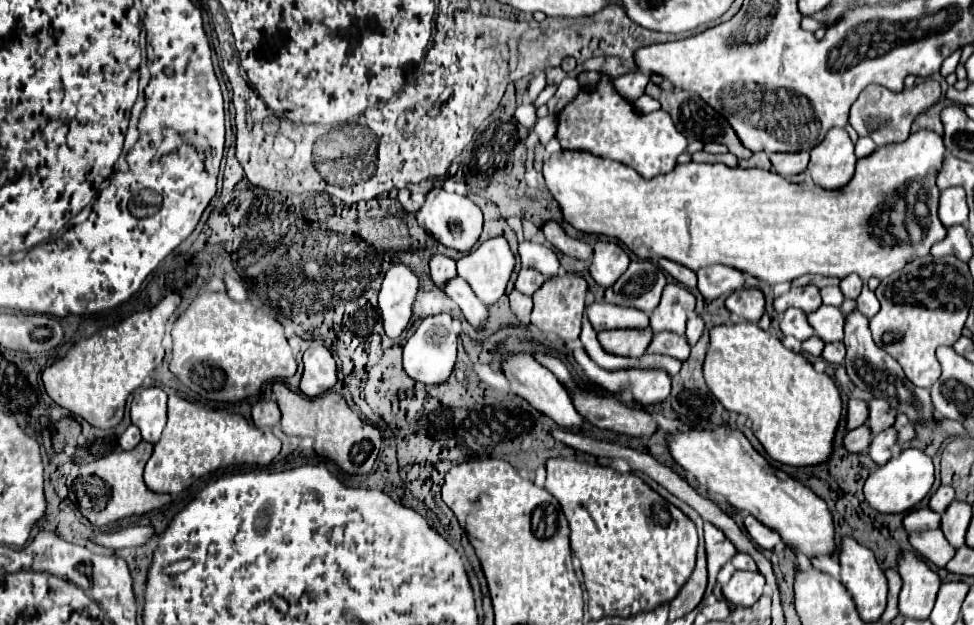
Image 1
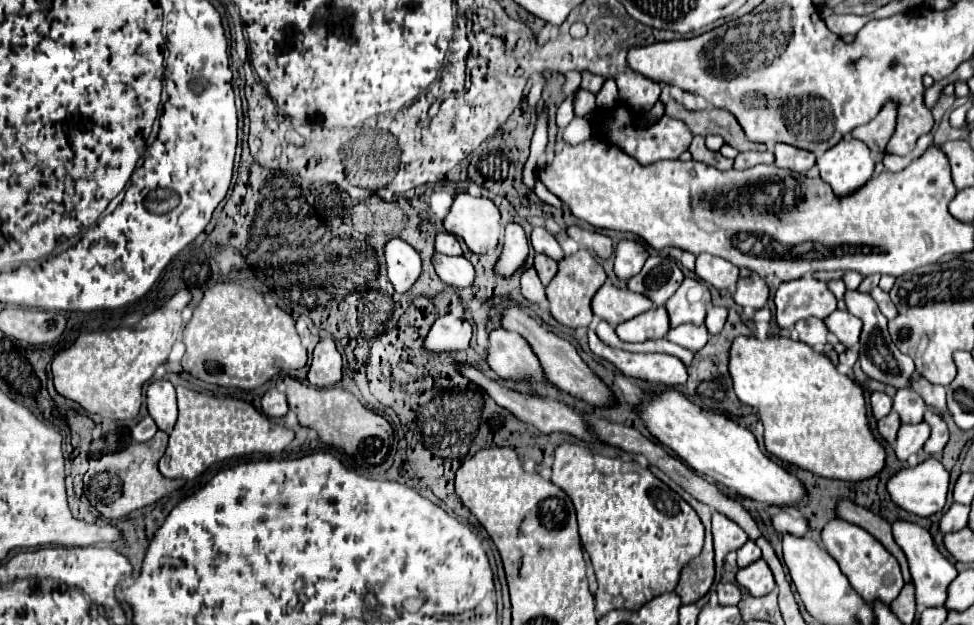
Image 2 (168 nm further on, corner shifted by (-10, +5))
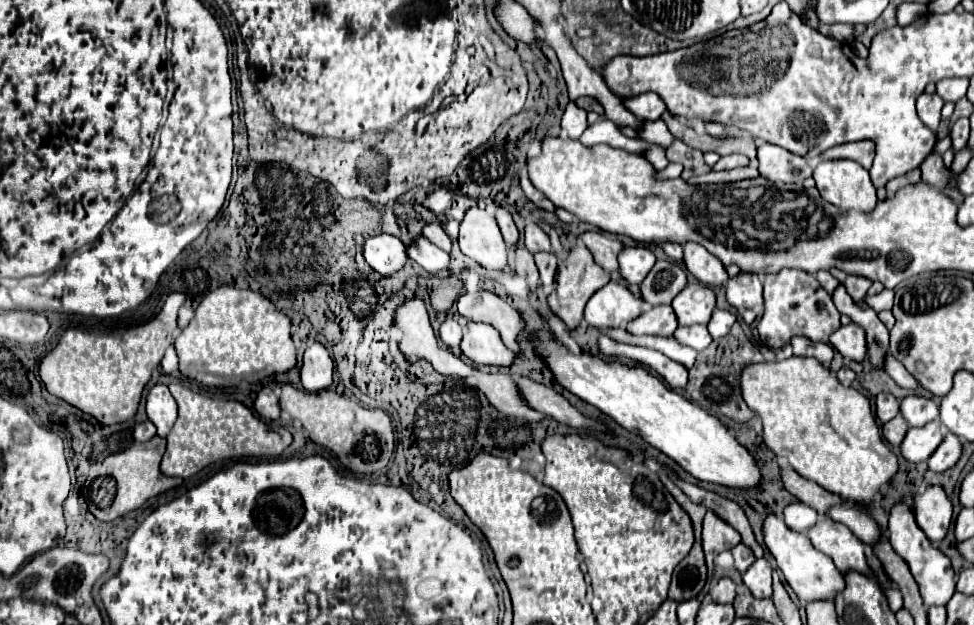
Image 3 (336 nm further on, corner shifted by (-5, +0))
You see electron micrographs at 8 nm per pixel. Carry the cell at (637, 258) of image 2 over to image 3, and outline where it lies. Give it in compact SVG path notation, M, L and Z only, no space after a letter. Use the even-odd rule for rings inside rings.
M636 245L636 247L624 247L618 255L618 265L620 265L620 275L628 281L638 285L642 277L650 271L650 267L656 263L656 257L650 249Z

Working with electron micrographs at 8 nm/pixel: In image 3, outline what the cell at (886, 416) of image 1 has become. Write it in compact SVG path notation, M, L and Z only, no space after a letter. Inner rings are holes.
M908 395L900 401L900 415L908 427L922 427L938 417L938 405L932 399L920 395Z

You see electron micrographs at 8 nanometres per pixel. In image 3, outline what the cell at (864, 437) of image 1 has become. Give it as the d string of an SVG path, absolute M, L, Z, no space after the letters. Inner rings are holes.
M900 415L882 425L882 435L892 447L898 447L902 443L906 431L908 431L908 425L906 425L906 421L902 421Z

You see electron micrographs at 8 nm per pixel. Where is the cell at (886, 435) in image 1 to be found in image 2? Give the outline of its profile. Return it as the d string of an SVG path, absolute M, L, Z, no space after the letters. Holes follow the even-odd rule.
M927 422L903 424L903 428L899 428L899 436L895 442L897 458L905 462L911 454L917 454L929 436L931 436L931 428Z

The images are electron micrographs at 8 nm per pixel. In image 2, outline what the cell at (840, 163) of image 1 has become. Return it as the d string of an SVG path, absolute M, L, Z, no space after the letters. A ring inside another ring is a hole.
M845 136L835 144L835 148L829 148L817 158L817 168L821 178L833 188L833 194L843 198L857 192L871 180L875 160L871 158L871 152L867 152L865 144Z

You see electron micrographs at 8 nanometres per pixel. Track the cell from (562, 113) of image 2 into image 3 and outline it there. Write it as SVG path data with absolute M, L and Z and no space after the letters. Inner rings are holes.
M640 93L638 97L624 97L622 101L626 109L630 109L630 113L638 113L638 117L650 121L660 119L660 115L666 109L664 101L656 93Z

